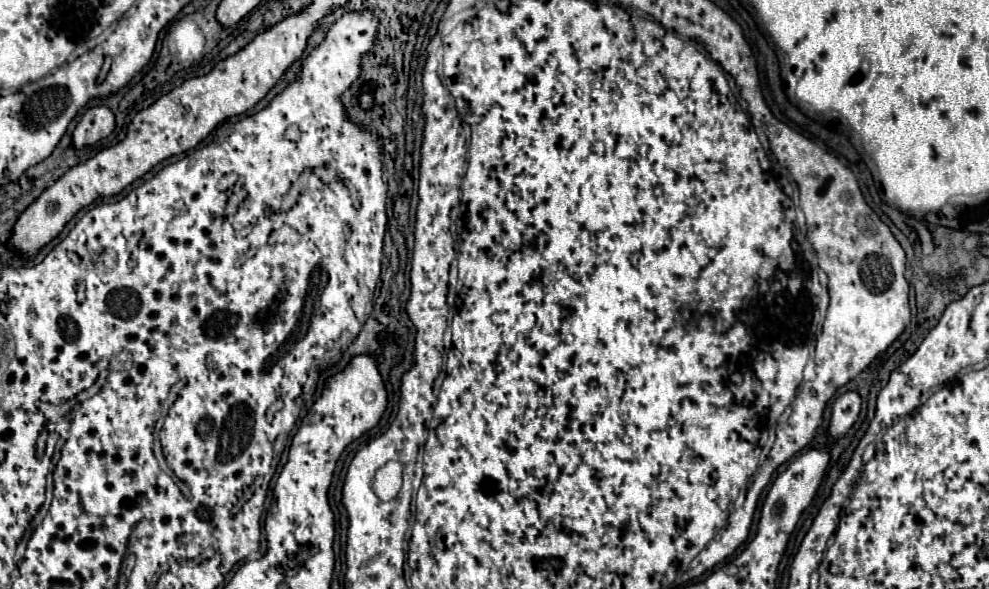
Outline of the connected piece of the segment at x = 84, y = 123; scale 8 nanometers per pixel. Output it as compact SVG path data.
M91 107L85 111L73 131L73 147L83 149L105 139L115 129L115 117L107 107Z

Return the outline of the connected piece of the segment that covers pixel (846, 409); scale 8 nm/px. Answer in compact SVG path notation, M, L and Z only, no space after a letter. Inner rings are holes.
M849 391L845 395L841 395L835 405L833 405L833 413L831 413L831 425L829 425L829 435L833 439L841 437L843 433L849 431L849 427L855 423L857 415L861 409L861 399L857 393Z

